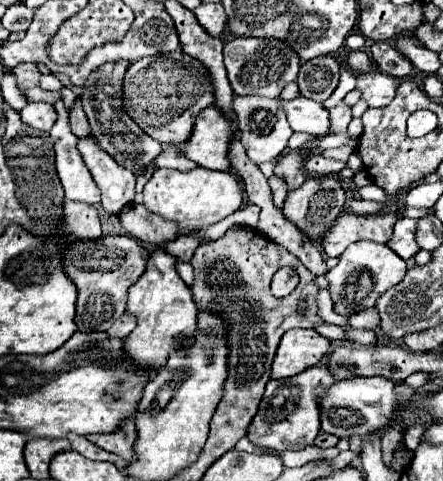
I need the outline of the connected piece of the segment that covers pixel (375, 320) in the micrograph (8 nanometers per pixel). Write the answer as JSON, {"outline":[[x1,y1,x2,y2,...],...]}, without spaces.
{"outline":[[375,307,357,311,349,317,349,325,353,329,377,329,379,327,379,313]]}

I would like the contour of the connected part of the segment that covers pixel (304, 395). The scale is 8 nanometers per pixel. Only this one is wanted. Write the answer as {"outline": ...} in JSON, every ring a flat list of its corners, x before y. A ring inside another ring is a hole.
{"outline":[[327,365,309,367,297,377,287,379,271,379,267,383,265,395,261,399,259,411,247,427,247,437,261,451,287,451,287,449,305,449,313,445,313,439,319,435,319,405,315,399,317,387,329,387,333,383,333,375]]}

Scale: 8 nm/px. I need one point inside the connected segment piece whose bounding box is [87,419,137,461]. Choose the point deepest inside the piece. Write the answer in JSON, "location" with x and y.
{"location":[121,442]}

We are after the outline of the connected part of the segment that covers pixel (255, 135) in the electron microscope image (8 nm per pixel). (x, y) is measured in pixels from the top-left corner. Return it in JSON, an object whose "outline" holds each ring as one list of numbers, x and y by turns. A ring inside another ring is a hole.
{"outline":[[245,95,245,97,235,97,231,107,233,107,233,111,237,115,237,121,239,121,241,143,247,151,247,157,257,165,277,159,283,153,283,149,287,147,289,137,293,135,281,103,277,99,269,99,269,97]]}

